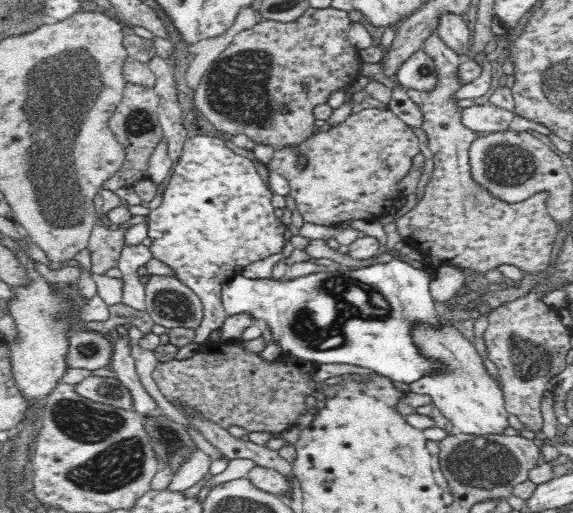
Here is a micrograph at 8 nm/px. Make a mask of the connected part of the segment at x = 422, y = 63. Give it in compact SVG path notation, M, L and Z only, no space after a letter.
M420 51L405 60L395 77L398 85L407 91L430 92L439 84L434 59Z

